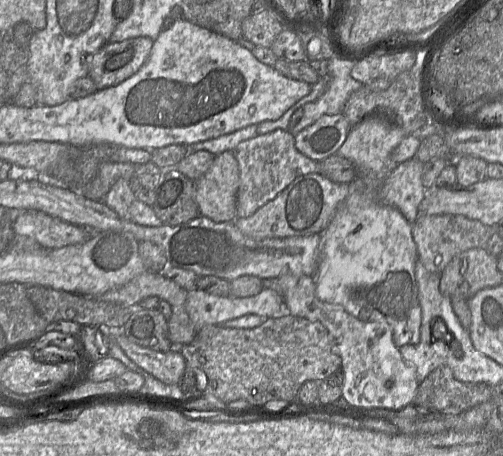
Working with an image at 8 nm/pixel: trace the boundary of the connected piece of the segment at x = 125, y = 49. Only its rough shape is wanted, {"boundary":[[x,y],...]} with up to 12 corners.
{"boundary":[[149,37],[108,42],[91,55],[97,90],[133,76],[149,57]]}

